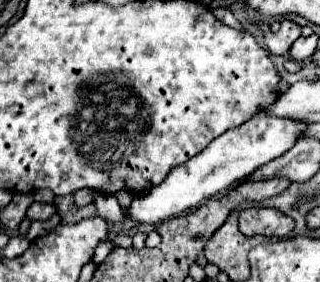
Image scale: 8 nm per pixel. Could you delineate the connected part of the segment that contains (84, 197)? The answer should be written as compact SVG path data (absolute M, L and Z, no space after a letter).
M79 189L77 193L73 193L73 201L75 201L75 205L79 205L79 207L93 203L93 197L95 197L95 191L93 191L93 189Z

